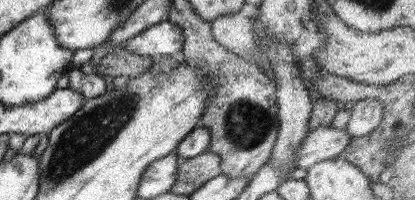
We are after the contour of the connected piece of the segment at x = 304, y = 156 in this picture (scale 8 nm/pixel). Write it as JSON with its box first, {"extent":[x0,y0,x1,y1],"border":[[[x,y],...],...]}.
{"extent":[295,127,353,170],"border":[[[317,127],[308,132],[300,144],[295,165],[307,170],[319,161],[334,159],[341,155],[352,140],[353,137],[344,128]]]}

